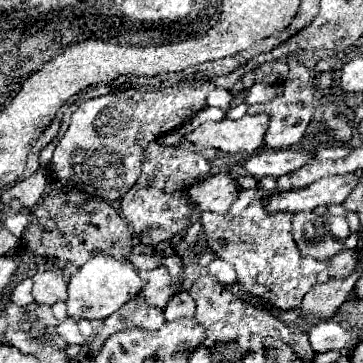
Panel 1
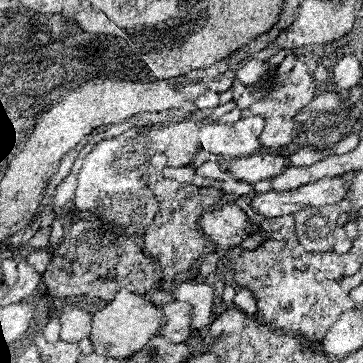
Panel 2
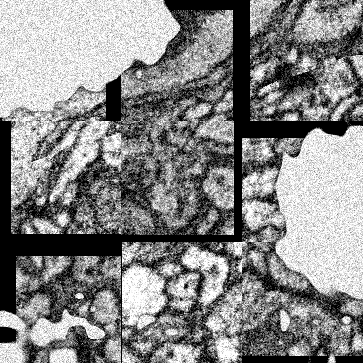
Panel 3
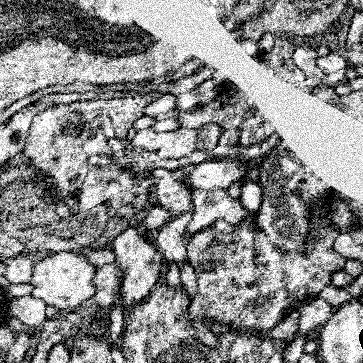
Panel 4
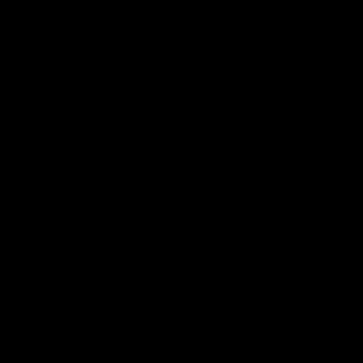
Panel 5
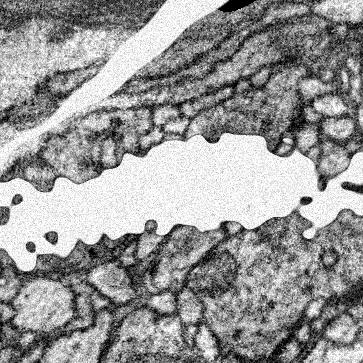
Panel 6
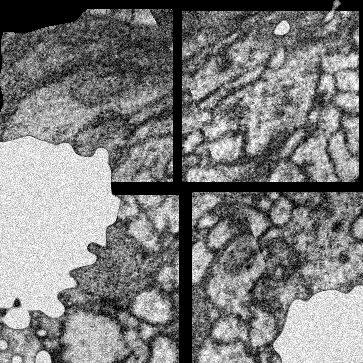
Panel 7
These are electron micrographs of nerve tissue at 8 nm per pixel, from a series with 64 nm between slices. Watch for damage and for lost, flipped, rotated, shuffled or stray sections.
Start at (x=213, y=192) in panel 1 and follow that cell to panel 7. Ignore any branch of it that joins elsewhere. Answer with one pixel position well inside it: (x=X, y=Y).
(x=200, y=258)

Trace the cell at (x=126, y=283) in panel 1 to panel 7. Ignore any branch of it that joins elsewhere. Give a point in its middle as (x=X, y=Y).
(x=88, y=340)

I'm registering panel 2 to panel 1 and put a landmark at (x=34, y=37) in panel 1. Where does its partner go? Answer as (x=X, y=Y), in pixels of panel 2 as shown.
(x=49, y=78)

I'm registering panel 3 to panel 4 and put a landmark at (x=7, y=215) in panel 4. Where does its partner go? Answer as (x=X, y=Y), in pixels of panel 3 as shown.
(x=101, y=211)

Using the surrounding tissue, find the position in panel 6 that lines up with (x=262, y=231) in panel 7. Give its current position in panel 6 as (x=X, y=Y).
(x=211, y=245)

